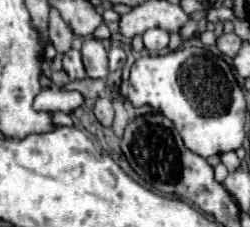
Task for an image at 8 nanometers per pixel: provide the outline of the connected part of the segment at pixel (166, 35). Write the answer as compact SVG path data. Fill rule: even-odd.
M146 30L144 32L144 48L150 52L166 52L168 50L168 42L170 42L170 32L166 30Z

